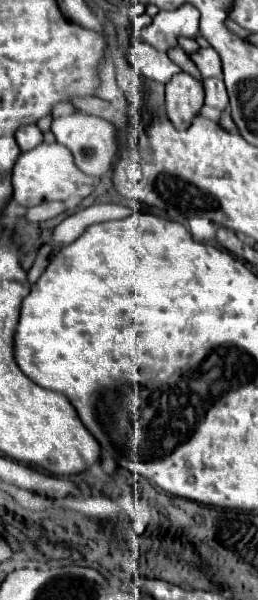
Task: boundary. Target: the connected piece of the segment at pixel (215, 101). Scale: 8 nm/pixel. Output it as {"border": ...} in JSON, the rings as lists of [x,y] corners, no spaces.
{"border":[[[205,79],[203,87],[205,87],[205,105],[207,107],[223,111],[229,105],[227,91],[225,91],[225,85],[221,79]]]}

